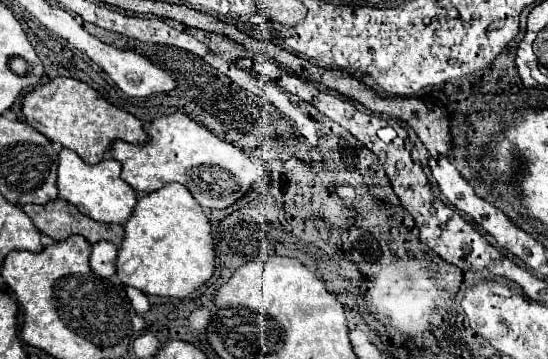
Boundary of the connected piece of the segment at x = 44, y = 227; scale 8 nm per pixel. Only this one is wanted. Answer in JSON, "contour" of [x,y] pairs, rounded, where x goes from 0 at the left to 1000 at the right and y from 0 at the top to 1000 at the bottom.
{"contour":[[[100,552],[71,574],[53,568],[53,574],[42,574],[42,585],[60,613],[60,624],[97,669],[119,669],[130,652],[155,657],[162,680],[177,680],[184,669],[217,680],[224,669],[221,624],[188,624],[188,618],[166,613],[111,552]]]}

